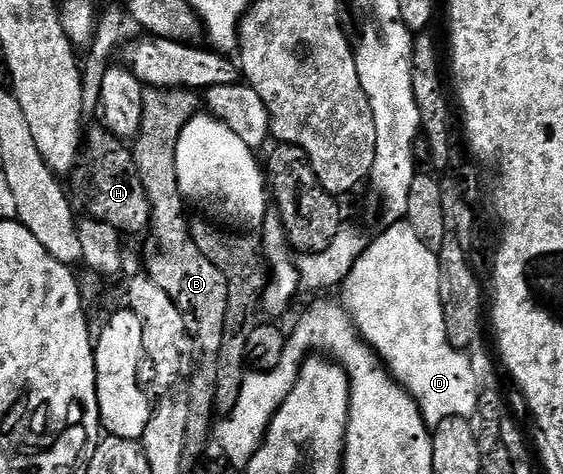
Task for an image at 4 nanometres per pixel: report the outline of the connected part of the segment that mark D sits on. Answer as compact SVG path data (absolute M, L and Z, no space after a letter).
M405 219L390 222L386 228L380 237L370 238L367 249L359 256L357 263L353 263L353 271L349 271L343 281L342 308L350 314L359 336L374 349L387 372L415 400L427 426L434 427L450 416L474 418L479 408L481 384L475 378L475 369L467 358L468 354L453 347L445 331L439 254L421 243L417 231L413 231L413 227Z

